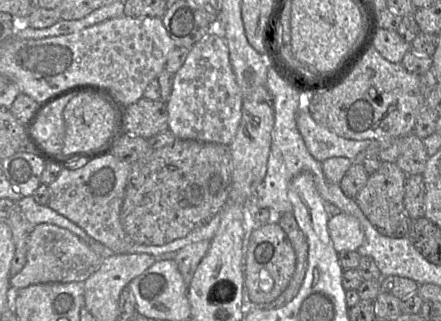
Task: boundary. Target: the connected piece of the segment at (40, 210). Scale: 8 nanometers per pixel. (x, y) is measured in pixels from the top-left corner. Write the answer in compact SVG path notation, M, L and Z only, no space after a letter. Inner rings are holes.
M24 196L17 203L21 213L30 226L35 226L42 223L53 224L72 232L86 244L89 244L94 240L79 226L55 212L47 205L37 204L32 196Z

